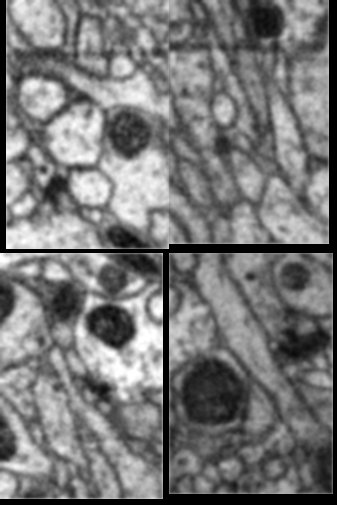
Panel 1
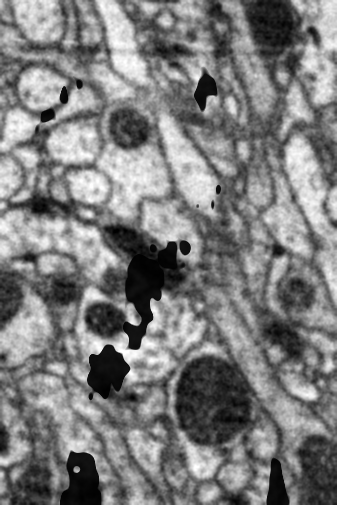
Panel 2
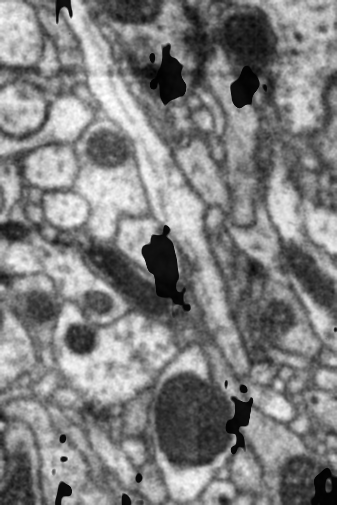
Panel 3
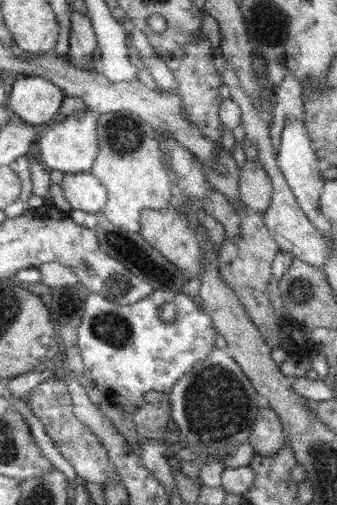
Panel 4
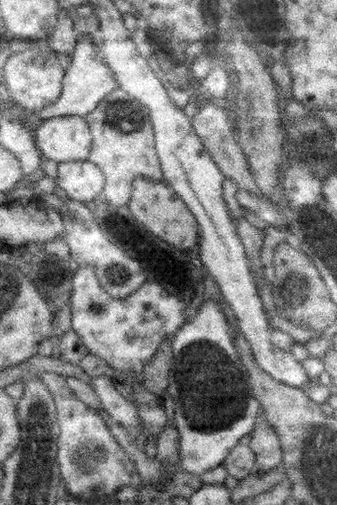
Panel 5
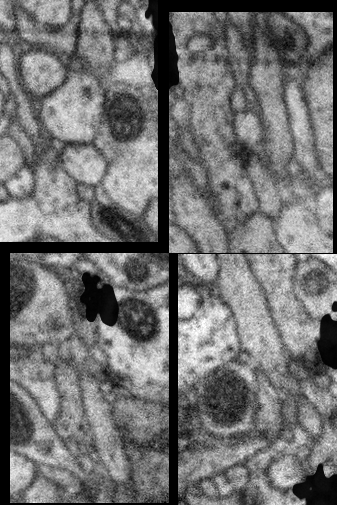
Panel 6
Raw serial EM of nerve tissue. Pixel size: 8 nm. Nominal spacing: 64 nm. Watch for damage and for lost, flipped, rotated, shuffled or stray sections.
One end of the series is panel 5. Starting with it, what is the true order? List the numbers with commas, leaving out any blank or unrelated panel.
5, 3, 2, 4, 1, 6

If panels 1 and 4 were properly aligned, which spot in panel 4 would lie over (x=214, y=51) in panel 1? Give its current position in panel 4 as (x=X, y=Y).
(x=223, y=60)

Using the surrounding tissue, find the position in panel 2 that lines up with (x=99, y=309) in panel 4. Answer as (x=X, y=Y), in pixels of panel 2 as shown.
(x=98, y=302)

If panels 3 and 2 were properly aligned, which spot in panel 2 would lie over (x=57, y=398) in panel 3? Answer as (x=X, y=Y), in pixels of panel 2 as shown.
(x=77, y=376)

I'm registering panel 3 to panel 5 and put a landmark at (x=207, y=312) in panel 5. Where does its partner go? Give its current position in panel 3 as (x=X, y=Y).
(x=190, y=344)

